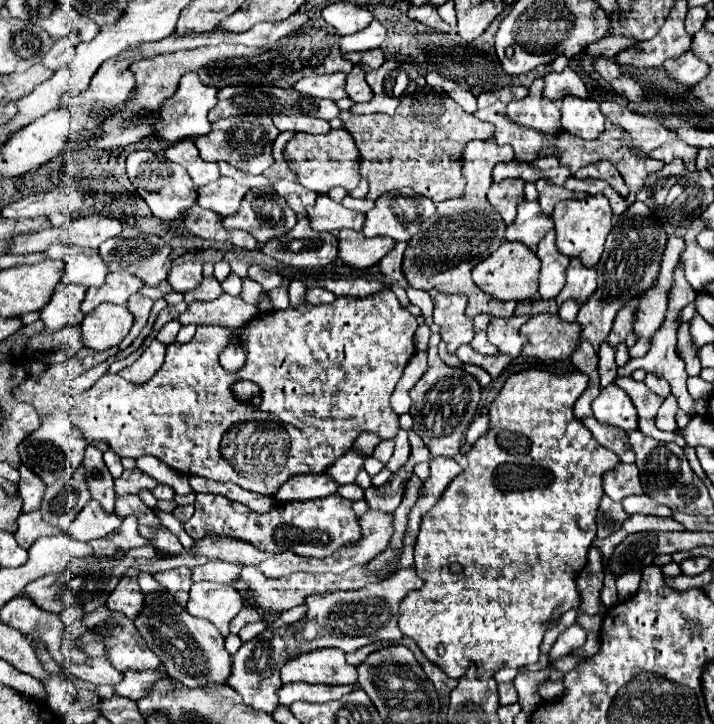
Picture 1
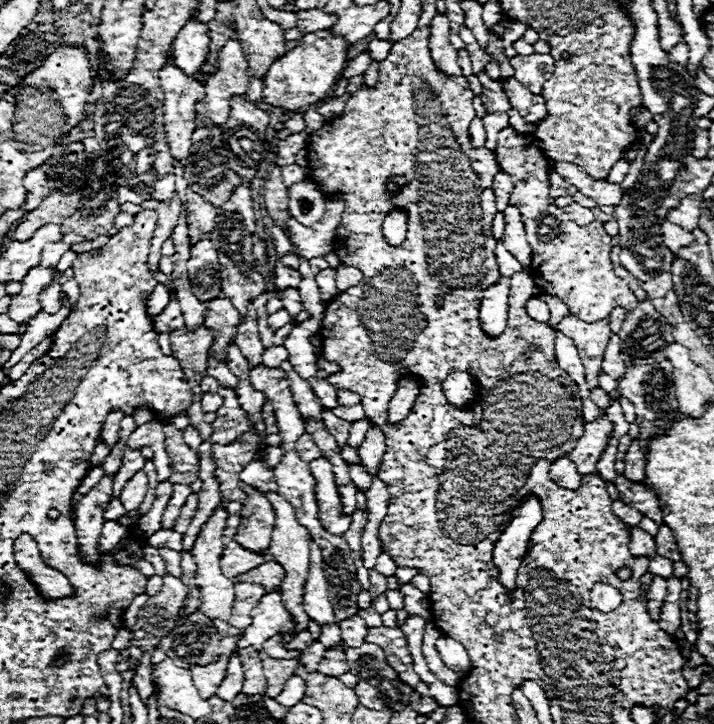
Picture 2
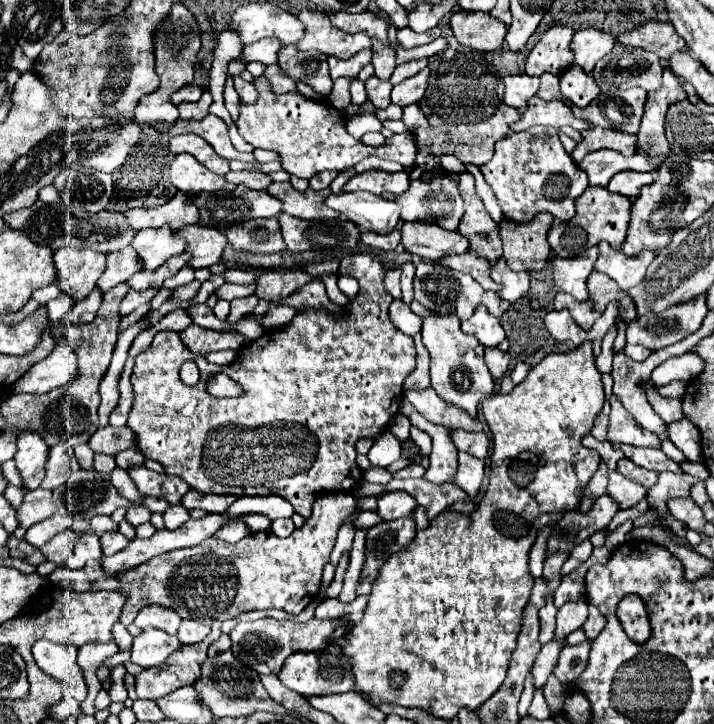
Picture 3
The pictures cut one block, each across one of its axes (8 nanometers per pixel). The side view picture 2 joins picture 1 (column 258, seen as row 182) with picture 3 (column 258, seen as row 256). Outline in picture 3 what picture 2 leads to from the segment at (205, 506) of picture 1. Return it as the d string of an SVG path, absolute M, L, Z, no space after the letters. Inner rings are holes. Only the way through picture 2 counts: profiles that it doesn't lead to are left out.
M326 492L316 498L312 516L300 530L288 538L278 538L272 532L254 532L236 544L218 538L208 538L194 548L180 548L154 556L146 564L126 570L118 576L108 576L100 560L86 562L80 570L66 566L56 568L50 582L62 584L76 592L90 592L96 586L118 586L126 592L126 608L120 622L132 624L138 612L148 604L158 604L180 614L184 620L230 620L242 612L278 608L288 614L300 614L320 592L322 568L330 562L330 552L336 544L336 532L344 518L356 510L356 498L350 492Z

